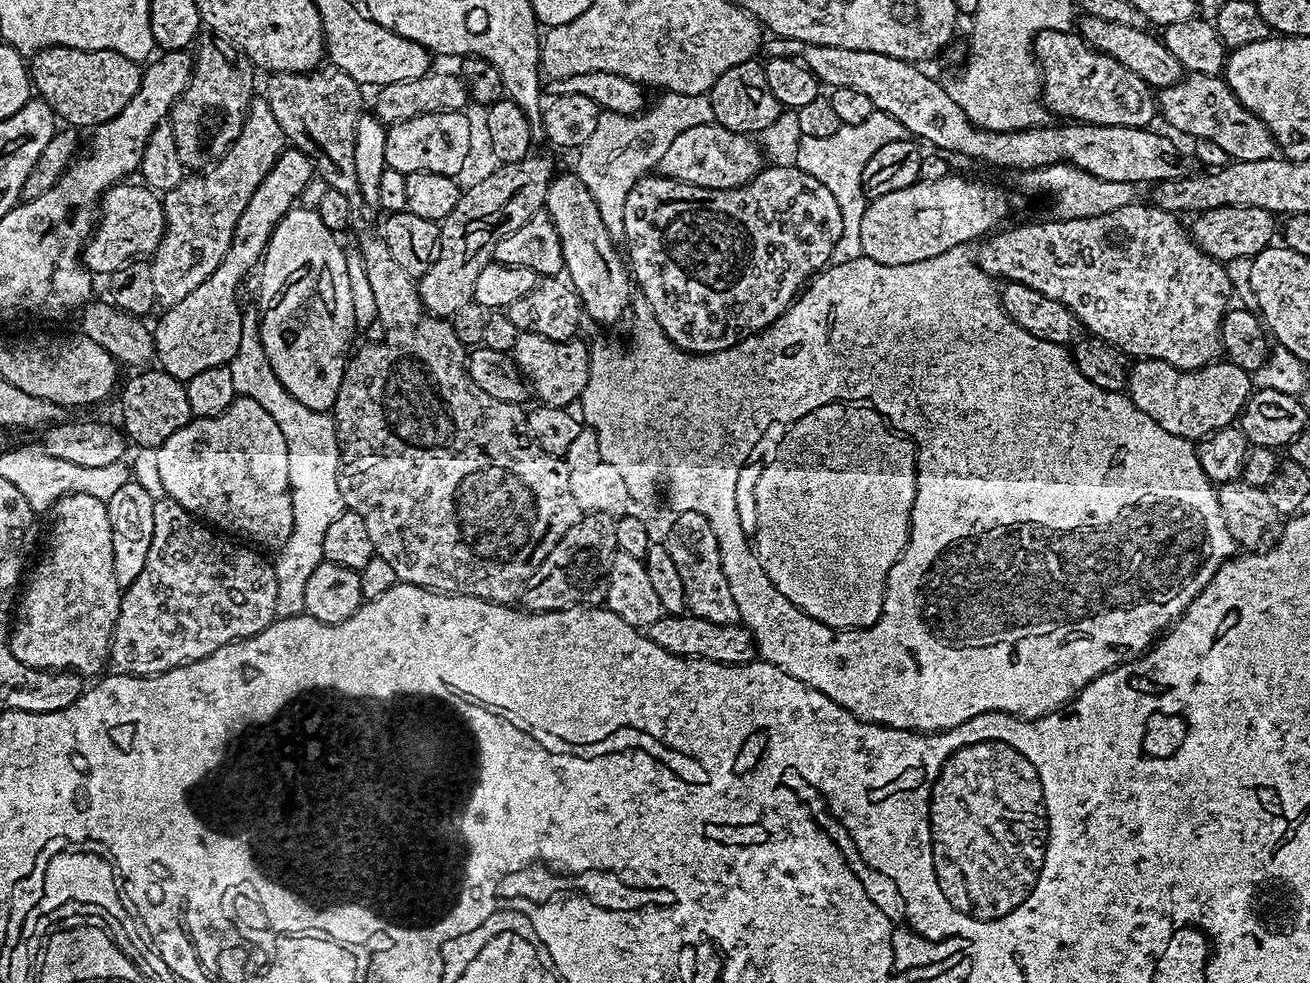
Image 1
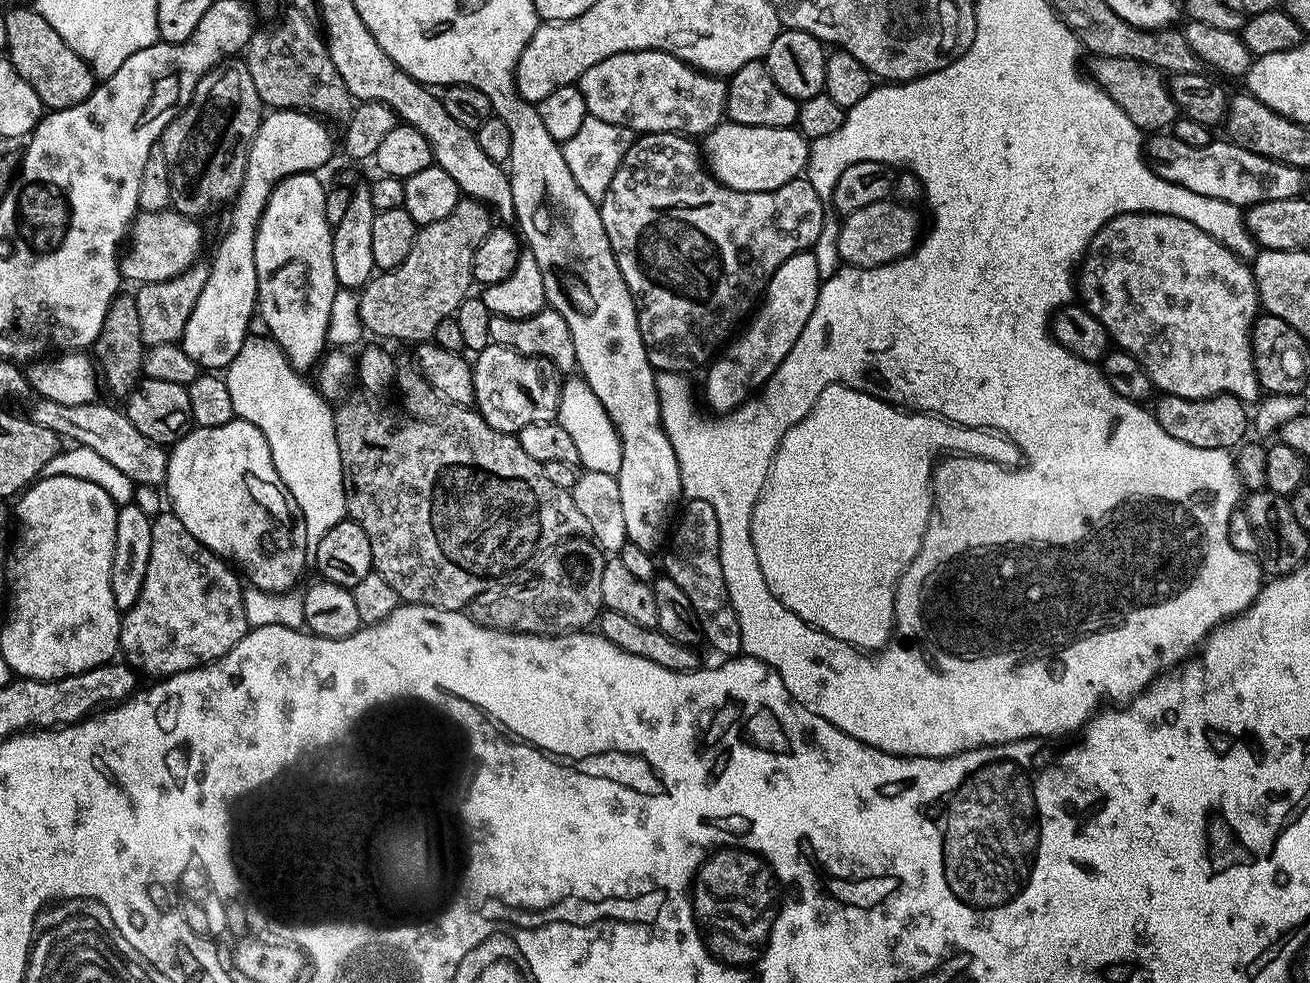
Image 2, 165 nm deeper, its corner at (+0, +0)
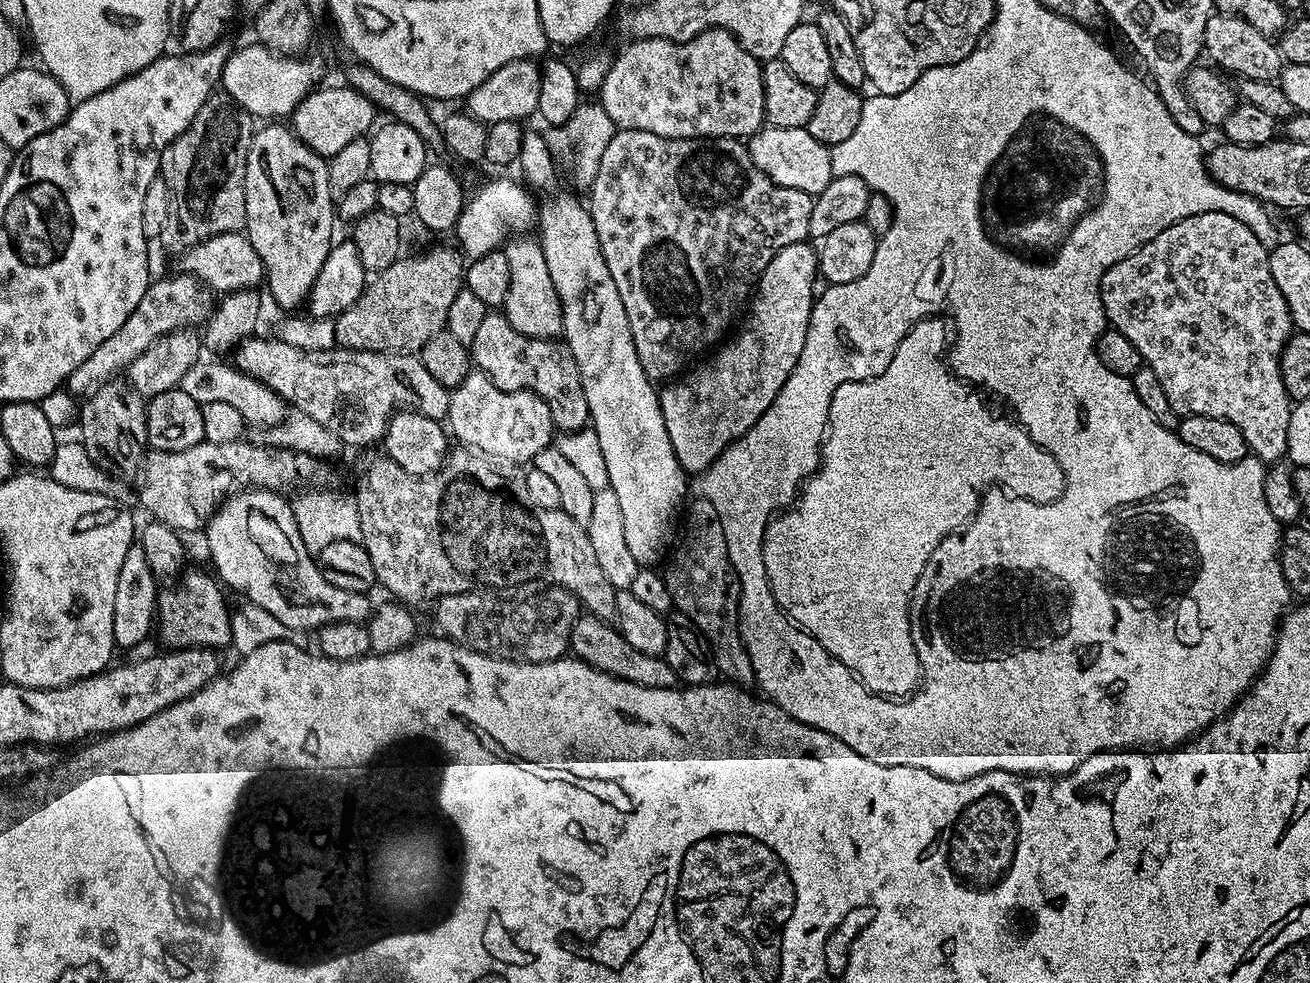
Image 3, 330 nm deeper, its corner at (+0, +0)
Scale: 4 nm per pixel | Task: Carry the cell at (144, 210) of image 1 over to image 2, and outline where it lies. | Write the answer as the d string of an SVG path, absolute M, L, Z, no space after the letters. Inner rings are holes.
M175 210L163 212L140 212L132 221L130 229L130 243L120 260L120 274L125 281L133 280L133 285L153 284L154 282L166 282L178 274L182 274L201 259L200 247L204 244L204 232L199 228L197 221L191 216L183 216Z

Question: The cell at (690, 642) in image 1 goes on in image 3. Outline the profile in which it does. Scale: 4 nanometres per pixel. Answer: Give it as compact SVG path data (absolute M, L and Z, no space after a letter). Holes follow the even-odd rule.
M581 614L574 622L570 652L577 660L584 660L598 670L635 684L670 688L677 683L676 672L667 660L654 654L642 654L642 650L634 650L634 646L630 646L626 638L622 638L619 628L591 614Z

